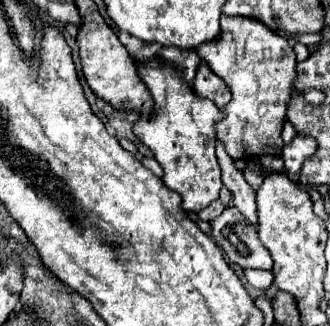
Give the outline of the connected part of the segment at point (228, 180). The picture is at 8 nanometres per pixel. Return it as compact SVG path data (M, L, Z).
M220 140L216 142L216 156L218 156L218 162L222 166L222 182L224 182L224 186L230 188L232 200L234 200L236 208L242 212L242 216L248 220L248 224L252 224L254 228L258 228L256 192L248 186L248 182L244 180L244 176L234 168L232 158L226 154L224 144Z

